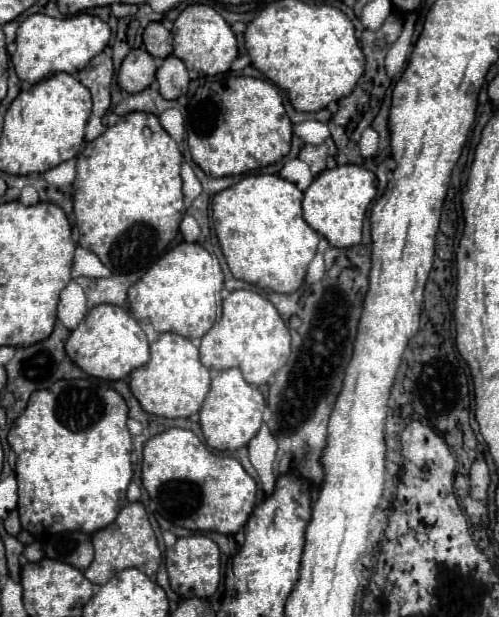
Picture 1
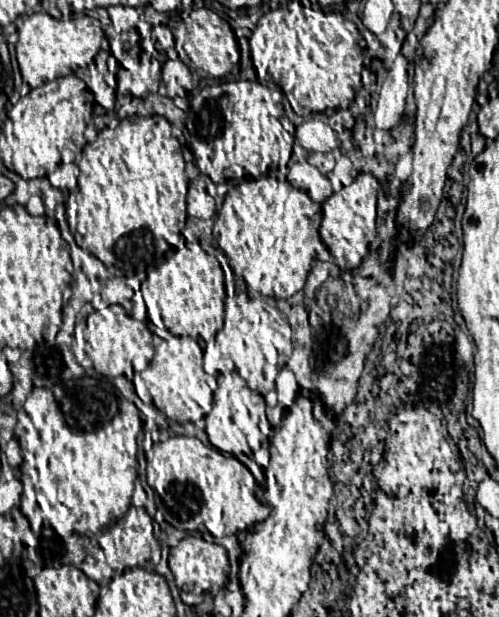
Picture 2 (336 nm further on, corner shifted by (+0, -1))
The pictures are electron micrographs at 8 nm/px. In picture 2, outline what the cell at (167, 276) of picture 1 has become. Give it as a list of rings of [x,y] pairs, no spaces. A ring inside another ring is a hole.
[[[187,244],[173,252],[159,268],[159,308],[163,312],[163,322],[169,332],[177,336],[201,338],[205,342],[215,340],[215,334],[223,328],[223,302],[225,284],[221,266],[213,266],[209,256],[199,244]]]

